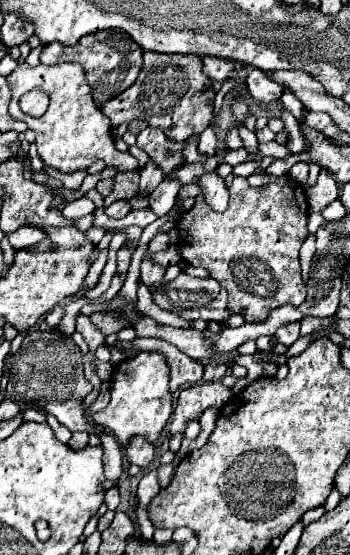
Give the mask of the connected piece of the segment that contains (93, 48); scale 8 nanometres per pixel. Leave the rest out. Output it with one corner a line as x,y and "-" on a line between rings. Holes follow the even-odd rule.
108,29
108,31
102,31
102,33
86,35
86,37
82,37
82,41
78,41
78,45
72,45
72,47
64,47
60,43
50,43
42,49
40,63
58,65
58,63
66,63
66,61
82,65
84,73
88,75
86,81
92,87
94,103
96,103
98,109
102,109
102,105
106,101
110,101
118,93
126,91
136,81
136,77
140,73
140,67
142,67
142,49
140,49
140,45
130,41
128,33
122,33
120,29
112,29
112,31
-
98,77
122,77
122,79
116,79
114,83
106,85
104,87
104,89
108,89
106,93
98,93

